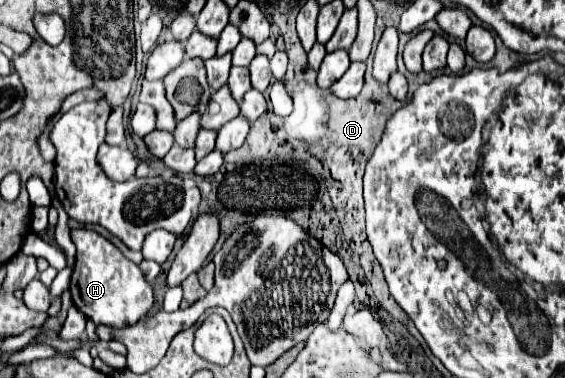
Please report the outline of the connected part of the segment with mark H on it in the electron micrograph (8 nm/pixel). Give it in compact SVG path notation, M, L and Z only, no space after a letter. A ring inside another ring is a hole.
M71 230L71 240L77 246L77 262L73 268L69 288L73 290L75 306L95 324L123 328L139 322L139 318L143 318L155 302L153 288L147 282L147 278L143 278L139 266L127 260L117 246L113 246L95 230Z

